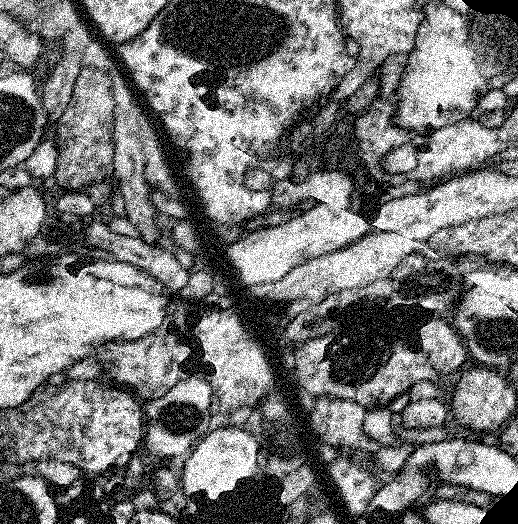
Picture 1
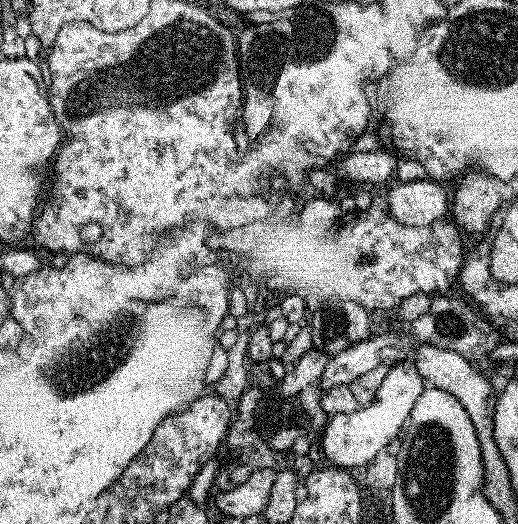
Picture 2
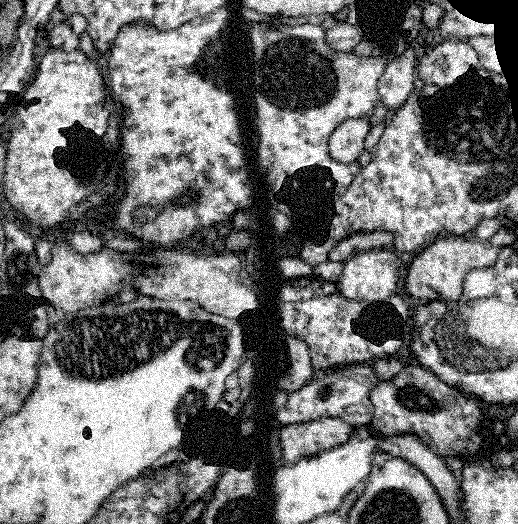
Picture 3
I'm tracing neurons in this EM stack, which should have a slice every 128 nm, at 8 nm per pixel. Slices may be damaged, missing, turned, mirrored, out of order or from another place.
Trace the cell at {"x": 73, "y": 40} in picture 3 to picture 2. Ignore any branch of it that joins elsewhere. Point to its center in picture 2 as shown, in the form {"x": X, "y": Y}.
{"x": 13, "y": 47}

